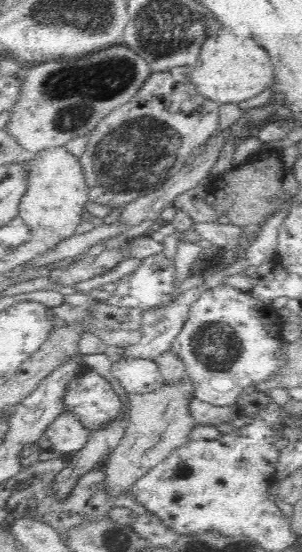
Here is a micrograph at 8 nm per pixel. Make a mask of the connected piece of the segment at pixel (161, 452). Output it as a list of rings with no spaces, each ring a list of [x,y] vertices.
[[[188,375],[177,383],[164,383],[163,387],[141,395],[128,394],[128,423],[119,445],[106,460],[106,491],[110,497],[121,495],[132,489],[137,479],[141,479],[149,469],[169,457],[169,454],[183,445],[193,427],[197,425],[189,412],[189,402],[194,395],[194,387]]]

